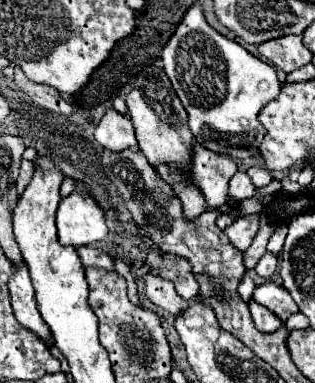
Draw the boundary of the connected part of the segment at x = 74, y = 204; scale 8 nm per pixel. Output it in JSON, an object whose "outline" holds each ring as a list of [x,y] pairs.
{"outline":[[[72,192],[72,196],[62,198],[56,212],[58,240],[64,246],[88,246],[100,242],[108,236],[108,226],[102,208],[94,198]]]}

